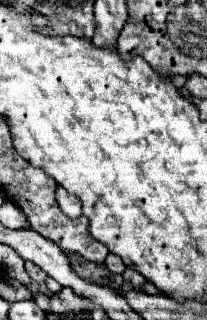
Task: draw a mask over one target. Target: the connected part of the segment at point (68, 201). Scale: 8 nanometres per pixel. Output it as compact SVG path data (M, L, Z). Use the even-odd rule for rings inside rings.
M57 188L57 204L59 208L69 216L69 218L77 218L81 216L81 200L73 194L69 194L65 188Z

